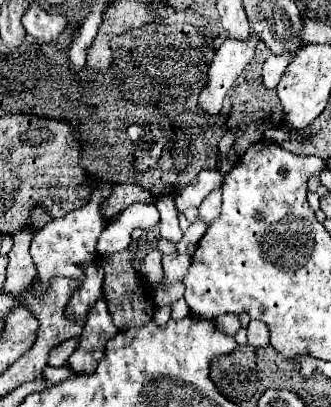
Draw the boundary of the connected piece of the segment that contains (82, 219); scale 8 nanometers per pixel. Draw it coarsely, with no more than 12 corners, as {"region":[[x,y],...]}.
{"region":[[101,183],[87,205],[49,221],[31,239],[35,295],[51,277],[85,275],[105,229]]}

